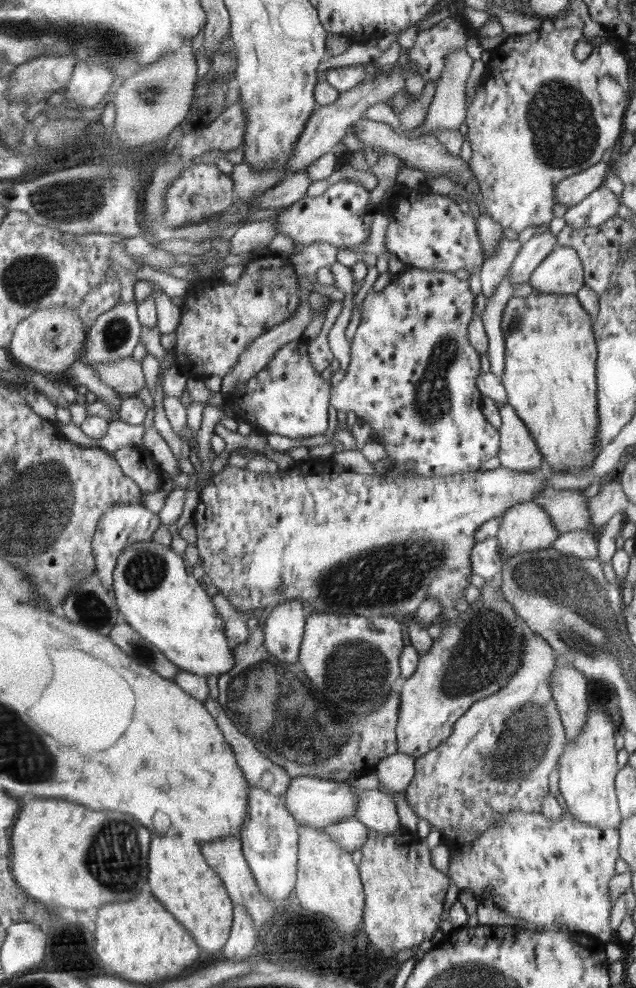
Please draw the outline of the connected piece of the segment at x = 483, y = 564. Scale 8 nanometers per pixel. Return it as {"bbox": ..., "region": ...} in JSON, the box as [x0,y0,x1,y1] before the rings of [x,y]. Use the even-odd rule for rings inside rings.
{"bbox":[472,536,506,581],"region":[[[495,536],[472,547],[472,574],[479,574],[486,581],[501,571],[506,560],[501,558],[502,548]]]}

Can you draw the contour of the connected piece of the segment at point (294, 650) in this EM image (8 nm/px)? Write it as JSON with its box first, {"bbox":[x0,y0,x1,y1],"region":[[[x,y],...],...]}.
{"bbox":[262,601,306,662],"region":[[[288,601],[270,609],[262,619],[266,649],[280,660],[298,662],[306,617],[302,601]]]}

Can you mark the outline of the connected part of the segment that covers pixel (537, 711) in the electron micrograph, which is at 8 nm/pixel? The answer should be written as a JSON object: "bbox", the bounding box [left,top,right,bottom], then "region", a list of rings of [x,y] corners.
{"bbox":[405,634,566,851],"region":[[[528,634],[526,642],[524,642],[522,663],[520,668],[516,670],[514,677],[500,691],[494,692],[480,701],[476,702],[472,708],[455,723],[452,735],[446,739],[439,747],[426,752],[415,760],[415,775],[408,787],[406,787],[405,796],[409,806],[414,810],[418,818],[425,818],[430,826],[435,826],[442,834],[443,843],[448,848],[455,851],[468,851],[472,842],[480,836],[482,832],[488,831],[492,825],[496,825],[496,821],[504,816],[504,813],[524,811],[540,813],[542,810],[542,802],[548,795],[548,774],[556,768],[556,762],[560,761],[560,753],[562,753],[566,737],[564,737],[564,728],[560,722],[560,714],[556,712],[556,704],[552,699],[552,671],[556,667],[556,663],[560,661],[556,650],[548,644],[548,640],[544,640],[540,634]]]}

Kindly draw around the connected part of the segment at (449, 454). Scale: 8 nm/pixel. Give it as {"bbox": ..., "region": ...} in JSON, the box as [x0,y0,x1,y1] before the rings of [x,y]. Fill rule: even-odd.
{"bbox":[332,267,500,477],"region":[[[408,267],[400,278],[396,278],[392,284],[381,292],[370,292],[361,306],[361,319],[351,344],[350,366],[344,375],[344,379],[336,386],[332,385],[332,406],[338,411],[355,412],[359,420],[368,422],[371,428],[380,433],[379,442],[386,447],[386,456],[393,459],[393,468],[406,475],[420,475],[432,477],[432,475],[454,475],[480,470],[481,464],[498,456],[500,450],[500,436],[494,426],[486,422],[480,410],[480,392],[476,388],[476,376],[480,374],[480,360],[478,352],[474,350],[468,336],[468,327],[471,326],[472,308],[474,308],[474,296],[468,288],[466,280],[460,280],[455,272],[421,270]],[[414,460],[416,465],[412,469],[406,468],[406,463]]]}

